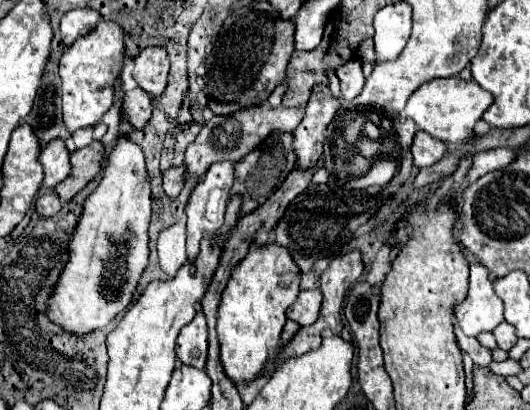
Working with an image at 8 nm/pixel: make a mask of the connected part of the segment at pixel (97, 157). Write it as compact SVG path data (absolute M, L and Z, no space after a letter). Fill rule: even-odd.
M94 140L90 146L86 146L82 150L72 152L70 176L64 182L54 186L54 192L60 196L62 202L68 202L76 192L80 192L100 172L102 156L104 156L104 146L98 140Z

